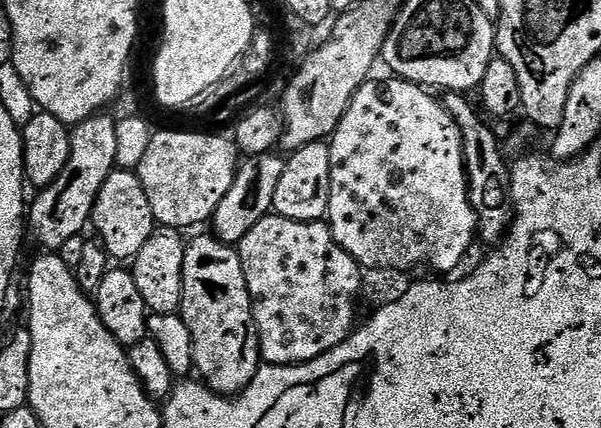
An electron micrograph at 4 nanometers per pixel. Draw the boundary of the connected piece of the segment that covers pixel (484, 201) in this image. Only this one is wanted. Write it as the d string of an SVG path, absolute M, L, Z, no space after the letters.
M449 92L444 95L445 110L453 117L461 129L463 152L465 153L465 174L469 178L469 199L477 213L477 232L480 241L497 244L508 234L513 225L513 195L509 193L510 163L505 163L501 155L502 143L493 134L492 125L479 113L478 107L468 102L461 92Z

